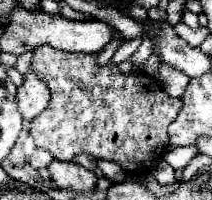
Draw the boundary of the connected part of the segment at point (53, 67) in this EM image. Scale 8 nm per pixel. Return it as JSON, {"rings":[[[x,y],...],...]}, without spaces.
{"rings":[[[49,47],[33,53],[33,69],[37,69],[37,77],[49,87],[51,101],[47,109],[33,119],[31,135],[35,139],[35,145],[47,149],[55,159],[69,161],[79,153],[89,153],[95,159],[117,163],[127,173],[145,173],[155,167],[157,161],[165,155],[169,143],[167,127],[175,121],[181,109],[181,99],[169,97],[153,77],[145,73],[125,75],[115,63],[99,67],[97,57],[93,55],[59,53]]]}

